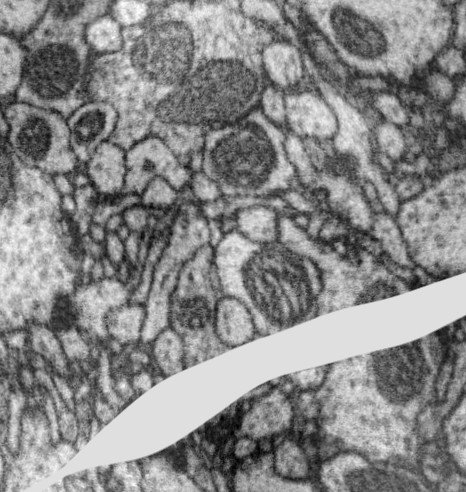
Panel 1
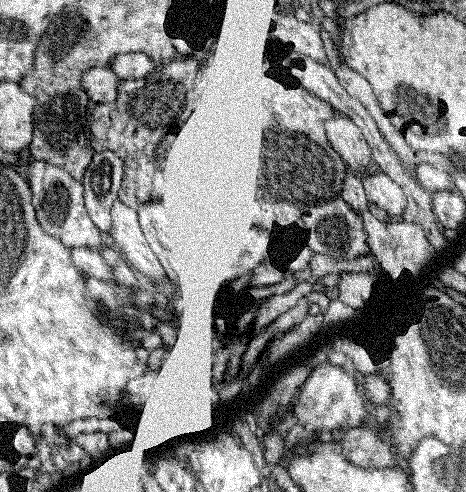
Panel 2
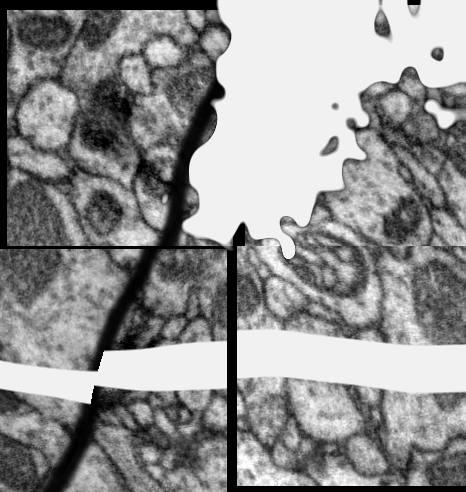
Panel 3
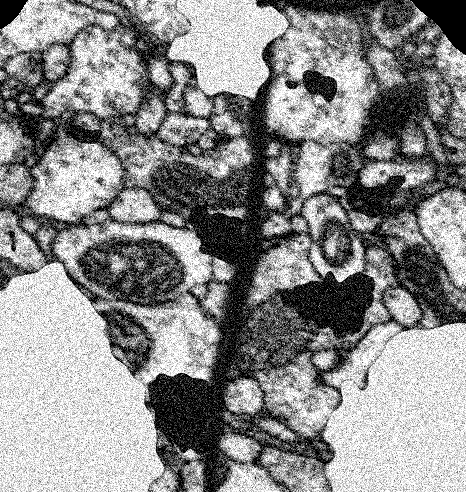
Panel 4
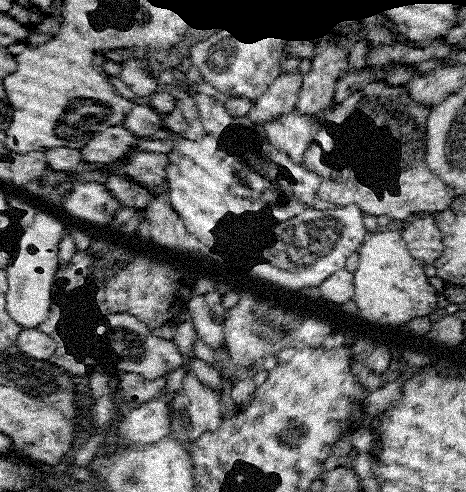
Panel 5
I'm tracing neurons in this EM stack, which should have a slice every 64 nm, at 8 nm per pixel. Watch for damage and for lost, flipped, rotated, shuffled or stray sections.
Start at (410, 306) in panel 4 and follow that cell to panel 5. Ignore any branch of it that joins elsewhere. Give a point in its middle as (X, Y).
(35, 344)

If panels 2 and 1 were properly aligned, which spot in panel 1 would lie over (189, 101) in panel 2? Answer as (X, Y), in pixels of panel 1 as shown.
(194, 50)

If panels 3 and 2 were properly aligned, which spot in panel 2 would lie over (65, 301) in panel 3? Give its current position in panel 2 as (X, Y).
(19, 299)

